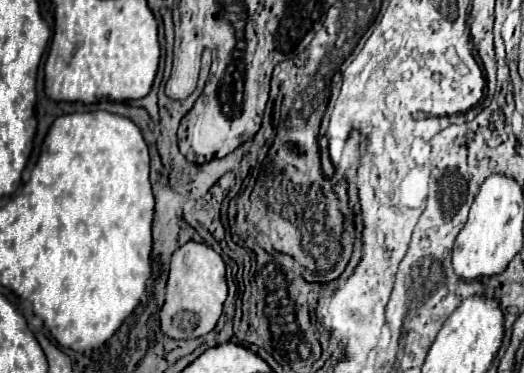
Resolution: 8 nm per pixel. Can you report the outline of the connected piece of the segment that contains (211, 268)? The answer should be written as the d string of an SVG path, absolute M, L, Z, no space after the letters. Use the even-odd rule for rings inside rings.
M188 241L170 261L170 279L166 287L166 303L160 311L162 331L172 339L196 339L210 333L220 315L224 301L228 297L228 283L226 283L226 265L222 257L206 243Z

